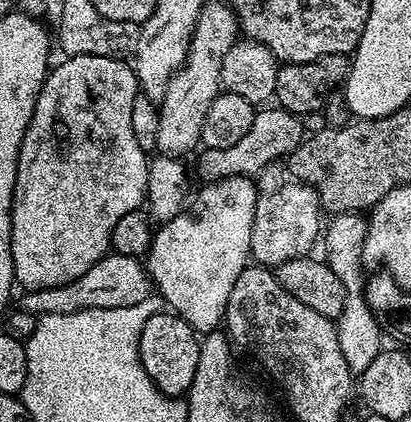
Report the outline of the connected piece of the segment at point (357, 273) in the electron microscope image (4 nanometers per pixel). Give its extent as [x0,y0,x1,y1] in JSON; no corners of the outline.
[323,212,383,376]

